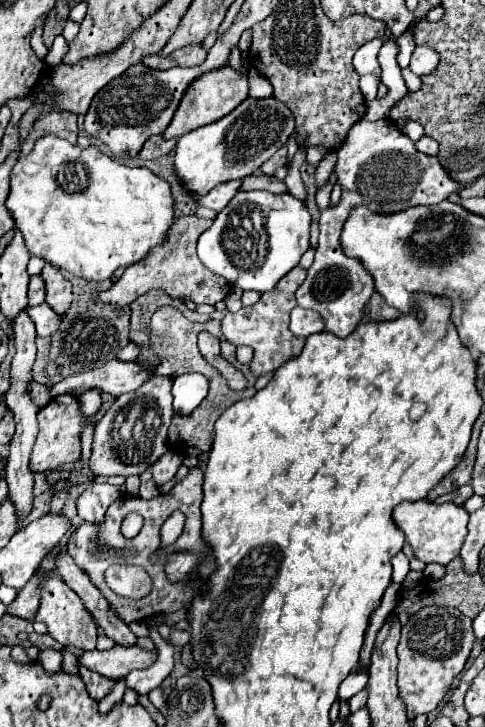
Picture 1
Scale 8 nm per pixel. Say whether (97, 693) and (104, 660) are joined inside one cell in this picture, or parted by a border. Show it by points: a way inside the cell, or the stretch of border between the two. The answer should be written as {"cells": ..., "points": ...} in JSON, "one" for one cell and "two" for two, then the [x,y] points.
{"cells":"two","points":[[78,664],[84,665],[84,668],[89,668],[91,671],[96,671],[114,680]]}

